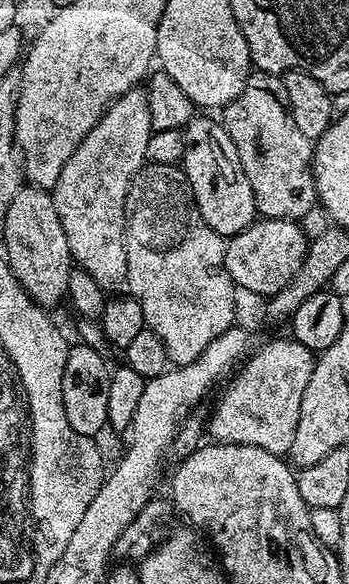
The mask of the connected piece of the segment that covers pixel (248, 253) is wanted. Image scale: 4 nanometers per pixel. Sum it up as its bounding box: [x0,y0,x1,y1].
[223,217,309,299]

